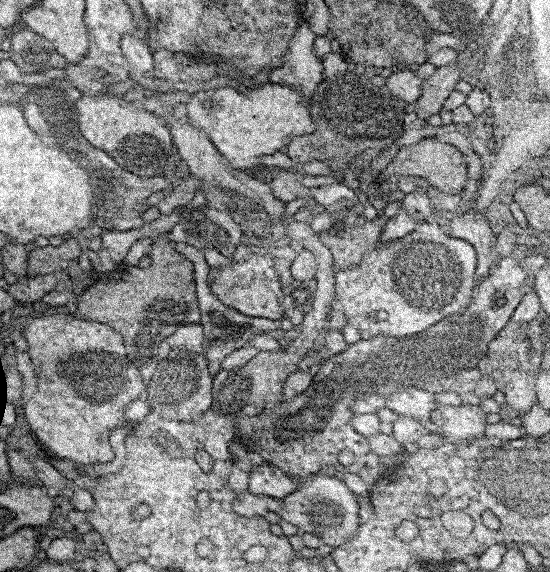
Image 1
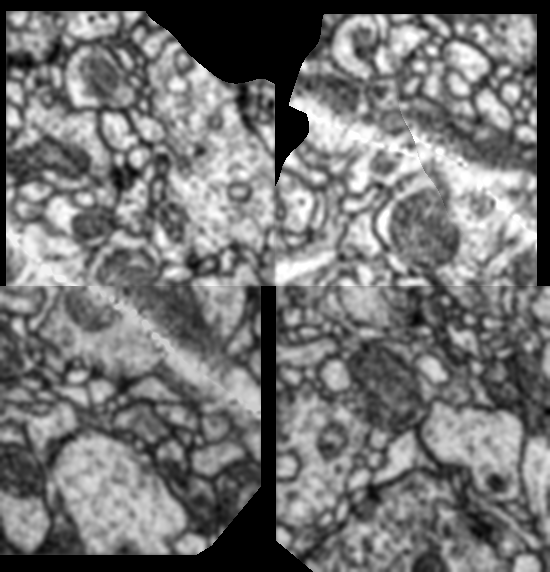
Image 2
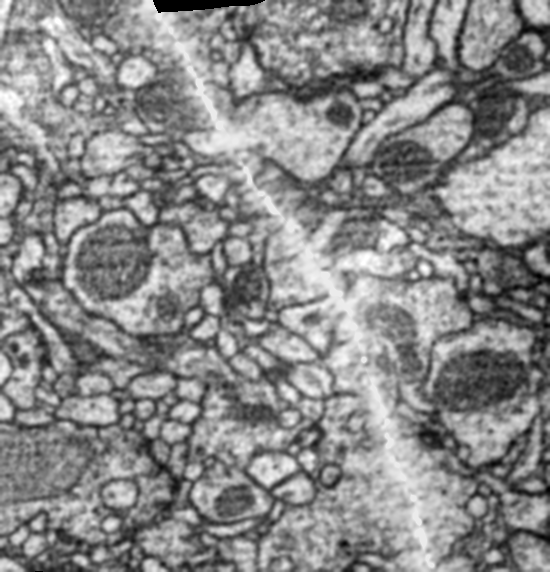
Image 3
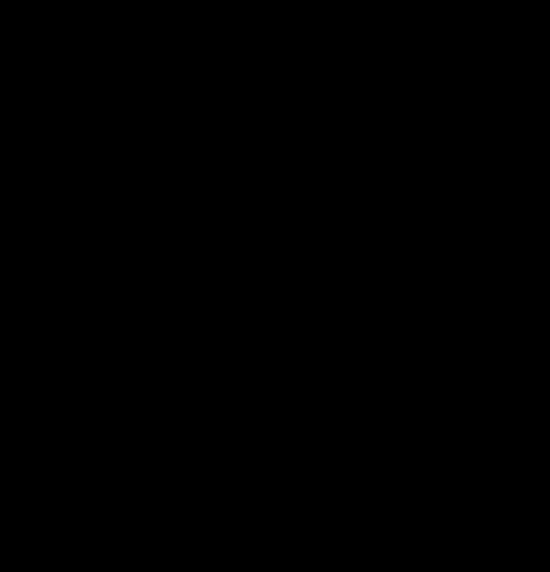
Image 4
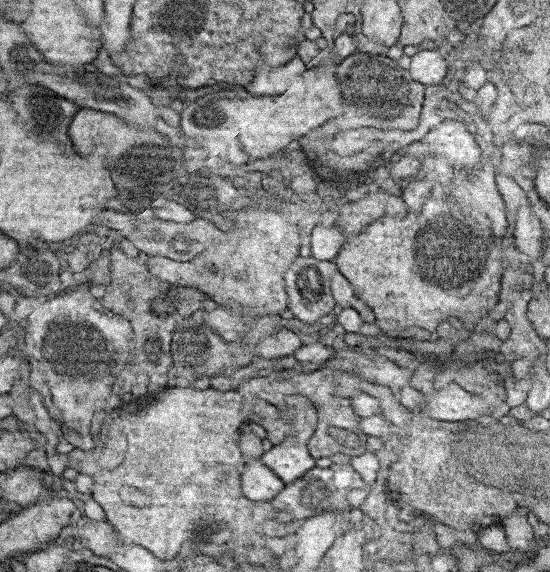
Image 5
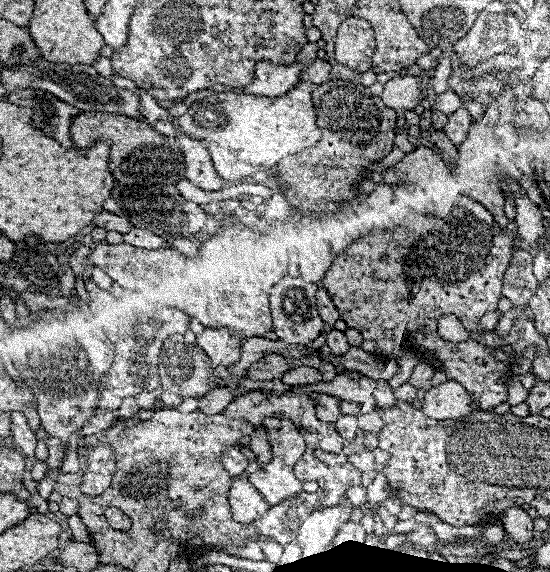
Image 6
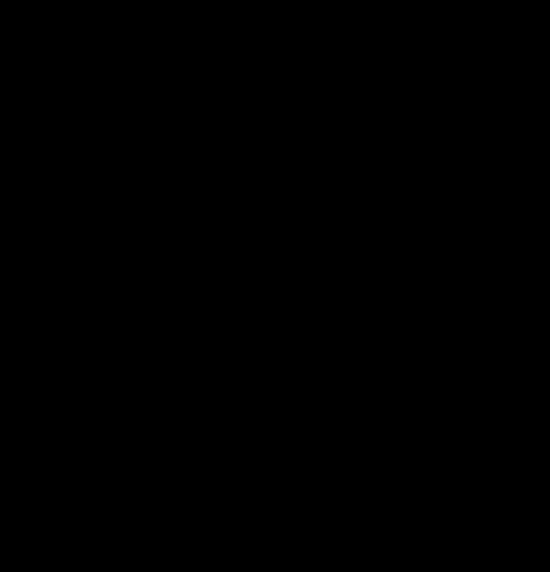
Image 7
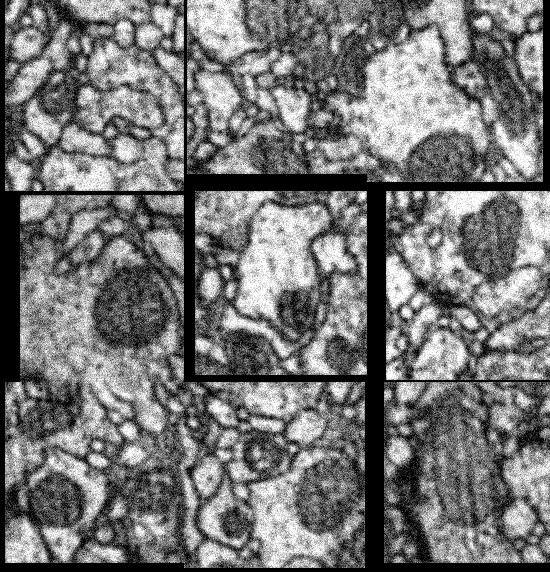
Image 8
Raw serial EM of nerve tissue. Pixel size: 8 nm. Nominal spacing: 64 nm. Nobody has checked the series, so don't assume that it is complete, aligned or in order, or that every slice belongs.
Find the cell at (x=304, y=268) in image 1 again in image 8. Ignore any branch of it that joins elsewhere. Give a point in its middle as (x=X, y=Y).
(x=307, y=424)

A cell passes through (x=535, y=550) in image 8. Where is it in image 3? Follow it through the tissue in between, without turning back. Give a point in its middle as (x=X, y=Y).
(x=142, y=412)

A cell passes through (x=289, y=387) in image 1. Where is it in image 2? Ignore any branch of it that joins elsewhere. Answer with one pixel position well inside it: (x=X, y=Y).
(x=36, y=190)

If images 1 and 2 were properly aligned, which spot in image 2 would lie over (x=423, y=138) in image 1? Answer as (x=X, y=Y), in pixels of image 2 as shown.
(x=357, y=323)

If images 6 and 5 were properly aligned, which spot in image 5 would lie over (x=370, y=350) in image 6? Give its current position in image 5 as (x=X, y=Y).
(x=383, y=327)

